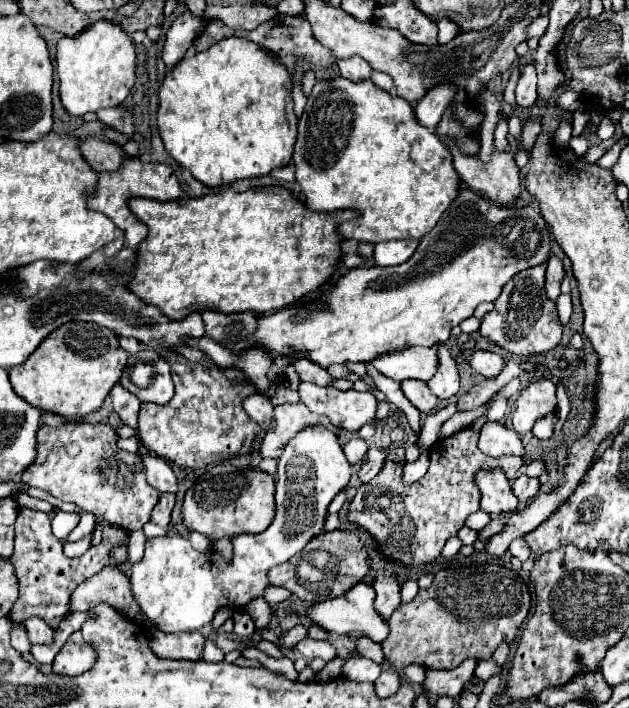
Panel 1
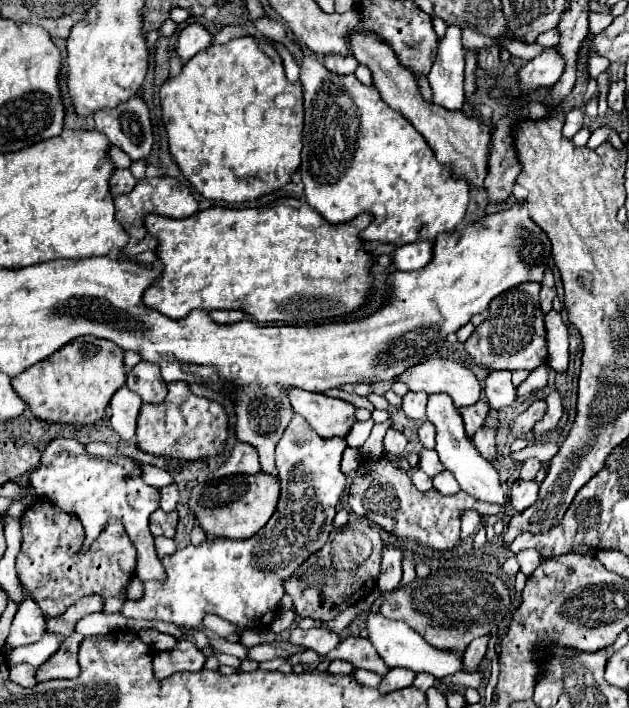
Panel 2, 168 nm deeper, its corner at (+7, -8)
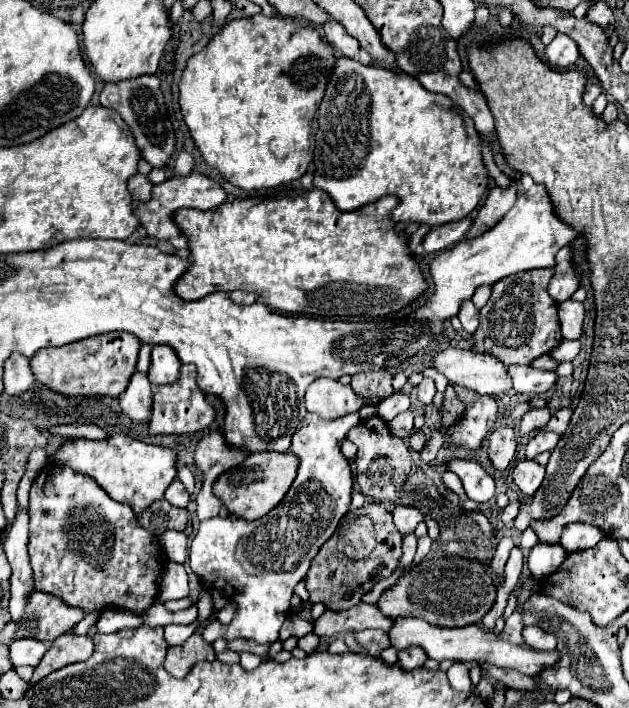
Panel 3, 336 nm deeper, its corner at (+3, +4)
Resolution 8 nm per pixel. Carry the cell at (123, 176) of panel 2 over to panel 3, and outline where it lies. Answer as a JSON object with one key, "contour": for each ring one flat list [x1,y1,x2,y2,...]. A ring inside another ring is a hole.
{"contour":[[136,174,128,180,128,190,130,190,132,198,136,202,140,202,140,200,148,200,148,196,152,194,152,184,144,174]]}

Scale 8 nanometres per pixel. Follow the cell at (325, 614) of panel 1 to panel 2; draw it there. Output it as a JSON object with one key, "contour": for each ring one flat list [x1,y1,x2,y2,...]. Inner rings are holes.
{"contour":[[380,612,366,614,364,630,368,632,368,640,372,642,372,646,378,650,378,654,390,668,408,668,414,672,428,672,436,678,444,678,448,674,462,670,462,656,458,656,456,652,442,652,426,644,426,640,416,630,412,630,408,624,386,620]]}

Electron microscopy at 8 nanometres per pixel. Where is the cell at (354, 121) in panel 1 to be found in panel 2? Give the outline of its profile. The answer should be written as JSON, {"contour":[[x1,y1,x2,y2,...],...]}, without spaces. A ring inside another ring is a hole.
{"contour":[[304,56,304,64,302,64,302,72,300,72,300,84,304,90,304,130,302,130,302,164,300,164,300,176,302,176,302,184,304,184,304,196,306,202,318,210,328,222,346,222,356,218,358,214,372,214,372,224,362,230,362,240,364,242,384,242,384,244,408,244,408,242,416,242,416,240,434,240,436,234,440,232,452,232,464,218,466,208,468,208,468,184,464,180,454,180,450,176,450,170,442,164,438,164,438,160,434,158,432,148,426,144,426,140,416,132,416,128,396,110,392,110,376,92,376,88,368,88,362,82,358,82,358,78,354,74,348,76,340,76,334,72,328,72,324,68,324,64,320,64,314,56]]}

